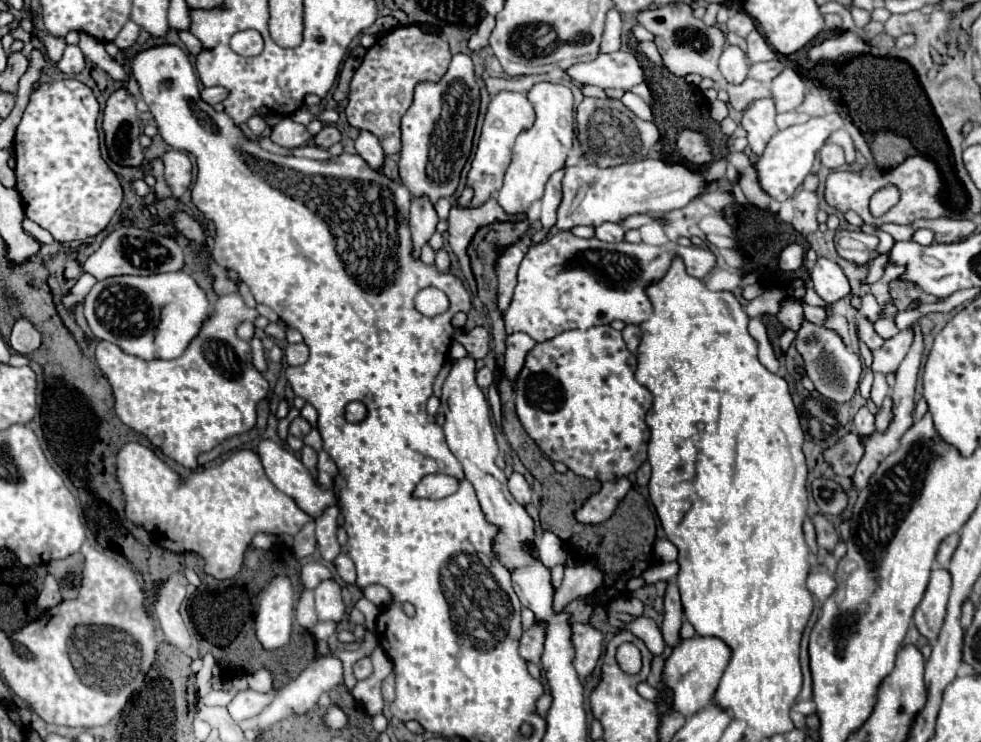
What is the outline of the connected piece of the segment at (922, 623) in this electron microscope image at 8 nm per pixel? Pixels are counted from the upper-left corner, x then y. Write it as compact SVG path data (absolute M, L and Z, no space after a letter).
M933 570L923 600L915 608L915 626L927 638L935 640L945 620L947 598L951 592L951 576L947 570Z

